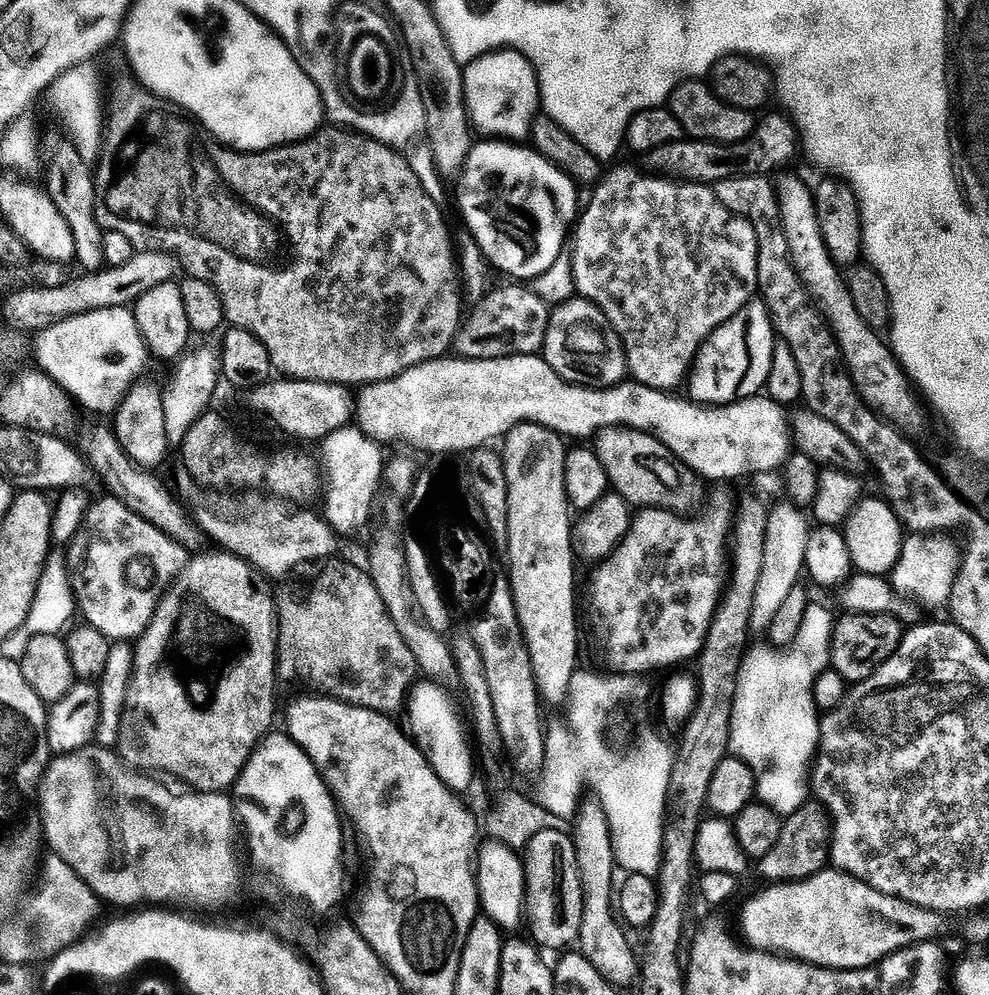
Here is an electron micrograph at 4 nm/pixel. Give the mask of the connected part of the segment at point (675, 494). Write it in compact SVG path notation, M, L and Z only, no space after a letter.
M630 427L602 428L596 432L594 442L596 442L594 451L606 470L611 491L622 497L628 505L635 506L640 510L645 508L676 510L679 509L679 504L687 502L688 496L684 493L684 480L680 477L681 465L674 459L669 448L656 439L651 432L640 432L638 429Z

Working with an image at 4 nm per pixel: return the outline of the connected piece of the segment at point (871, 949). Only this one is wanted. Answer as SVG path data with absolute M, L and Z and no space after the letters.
M825 870L808 880L780 882L768 888L744 908L744 930L753 940L749 941L757 949L797 958L807 964L817 964L819 968L871 968L904 948L939 941L939 936L948 936L956 928L955 915L920 908L917 904L887 896L839 870Z

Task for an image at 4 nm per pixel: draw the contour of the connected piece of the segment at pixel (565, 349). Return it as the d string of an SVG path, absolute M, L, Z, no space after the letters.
M583 298L565 300L551 309L548 317L548 329L542 349L544 361L571 384L582 384L593 388L614 388L625 379L628 372L628 360L624 357L624 344L606 314L597 304L591 304Z

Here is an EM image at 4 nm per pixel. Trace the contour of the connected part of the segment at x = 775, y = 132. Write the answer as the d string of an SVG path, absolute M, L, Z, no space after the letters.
M784 114L761 119L750 136L737 144L712 144L709 140L685 138L672 144L661 144L647 153L649 173L685 184L714 186L735 176L768 176L779 164L786 164L798 156L798 133Z

